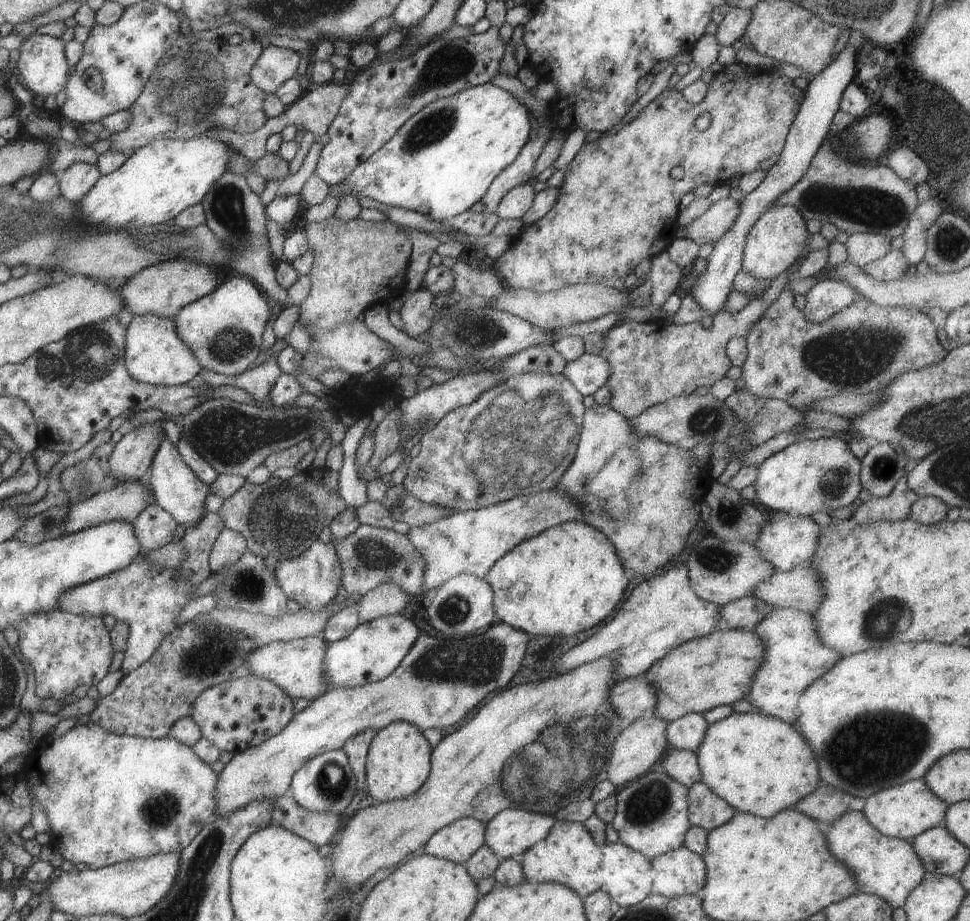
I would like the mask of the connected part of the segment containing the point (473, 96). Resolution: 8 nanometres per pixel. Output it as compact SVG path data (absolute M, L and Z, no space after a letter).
M490 82L475 87L468 87L466 90L457 92L452 96L448 96L443 99L435 100L430 104L427 104L424 108L421 108L416 114L413 114L402 126L397 130L397 133L386 142L384 146L381 146L370 158L367 158L364 162L358 163L358 166L343 180L342 183L335 184L331 187L331 191L338 193L340 196L344 194L346 189L350 189L351 193L359 196L359 199L364 196L369 196L382 204L388 204L392 207L400 207L405 210L414 210L424 214L424 216L433 216L438 220L446 220L462 214L465 210L470 209L473 204L481 201L484 194L488 190L490 184L506 168L514 159L517 158L518 153L521 152L523 146L530 138L531 122L529 119L530 110L528 107L520 102L512 93L506 91L497 85Z

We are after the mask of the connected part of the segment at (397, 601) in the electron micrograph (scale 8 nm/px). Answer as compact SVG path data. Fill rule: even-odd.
M382 583L360 598L359 619L362 623L388 615L402 615L410 595L396 583Z

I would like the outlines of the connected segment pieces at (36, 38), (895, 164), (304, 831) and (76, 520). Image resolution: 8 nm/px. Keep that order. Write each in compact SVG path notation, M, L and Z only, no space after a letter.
M34 35L28 38L20 51L18 66L15 72L20 76L19 80L32 94L58 94L68 84L72 74L72 68L68 64L65 55L65 43L67 37L54 38L50 35Z
M893 146L883 163L899 174L900 178L910 181L914 186L926 183L930 176L926 162L906 148L896 150L896 146Z
M284 794L273 802L271 822L320 847L336 840L340 815L306 810L292 796Z
M147 478L135 481L120 481L107 491L97 492L94 496L87 498L81 503L70 504L69 514L65 524L66 533L75 533L90 527L98 526L100 523L112 521L126 521L131 523L147 506L155 504L155 496L151 491Z

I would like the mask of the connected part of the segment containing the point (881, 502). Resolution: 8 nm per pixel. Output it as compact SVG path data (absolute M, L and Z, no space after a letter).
M902 478L885 497L872 497L862 503L855 515L854 523L872 523L874 521L901 521L908 518L912 503L918 495L910 490L907 479Z

